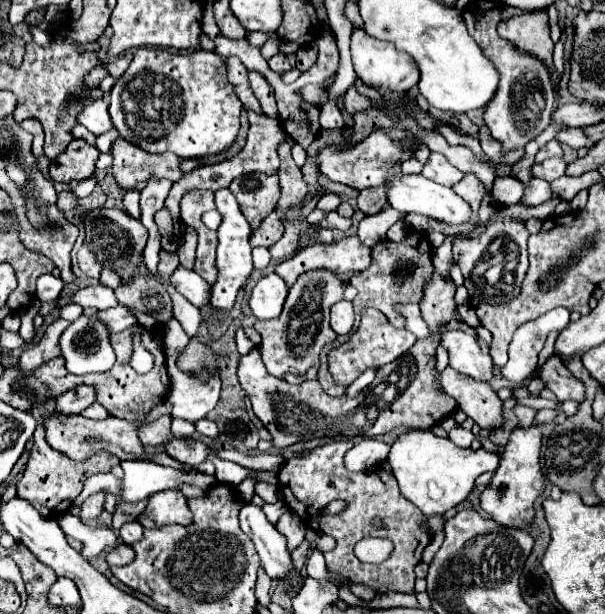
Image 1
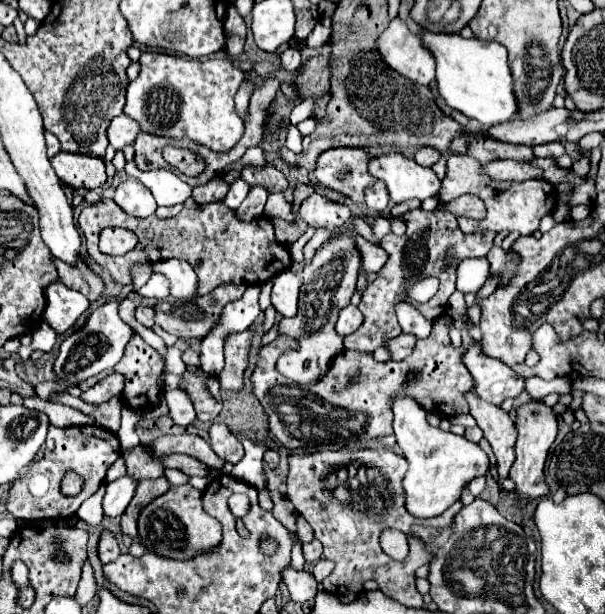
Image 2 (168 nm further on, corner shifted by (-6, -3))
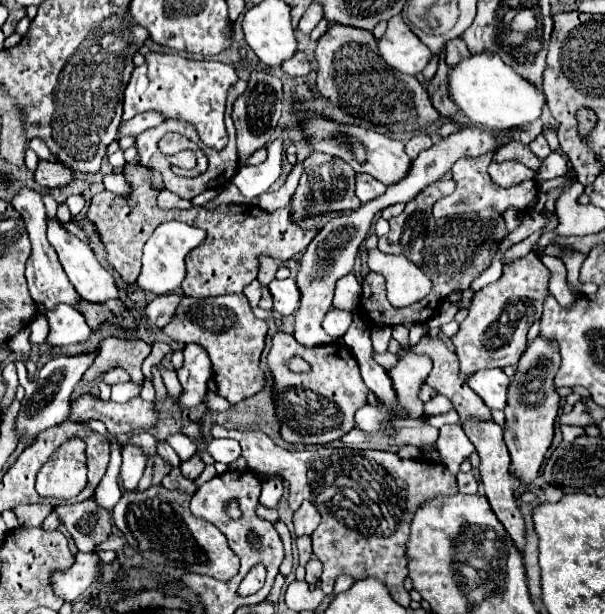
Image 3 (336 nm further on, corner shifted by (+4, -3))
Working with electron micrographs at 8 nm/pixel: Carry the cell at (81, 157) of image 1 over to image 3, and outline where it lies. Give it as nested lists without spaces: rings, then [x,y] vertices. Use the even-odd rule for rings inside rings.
[[[40,160],[38,168],[34,172],[34,180],[44,188],[60,188],[70,184],[74,178],[74,172],[70,168],[64,168],[60,162],[46,162]]]

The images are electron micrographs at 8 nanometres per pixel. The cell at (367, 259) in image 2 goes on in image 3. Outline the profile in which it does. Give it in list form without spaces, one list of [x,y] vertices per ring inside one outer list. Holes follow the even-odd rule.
[[[370,250],[366,262],[372,272],[384,276],[387,298],[394,308],[412,306],[414,302],[422,300],[432,288],[428,276],[404,256],[392,256],[380,250]]]

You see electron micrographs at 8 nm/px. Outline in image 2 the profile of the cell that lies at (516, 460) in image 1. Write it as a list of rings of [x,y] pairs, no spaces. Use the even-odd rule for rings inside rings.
[[[530,400],[516,408],[516,428],[518,428],[518,442],[516,442],[516,464],[510,470],[510,478],[516,482],[518,496],[540,498],[548,494],[548,486],[544,482],[544,464],[548,458],[548,450],[558,434],[558,420],[550,406],[540,400]]]

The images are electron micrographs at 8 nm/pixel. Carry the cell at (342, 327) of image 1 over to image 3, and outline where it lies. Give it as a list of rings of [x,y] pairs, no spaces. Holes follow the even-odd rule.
[[[332,308],[326,316],[324,316],[324,330],[328,336],[332,338],[342,338],[344,332],[350,328],[354,316],[352,312],[346,312],[346,310],[338,310],[338,308]]]

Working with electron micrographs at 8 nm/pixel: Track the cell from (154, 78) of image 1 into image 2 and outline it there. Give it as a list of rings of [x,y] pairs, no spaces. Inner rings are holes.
[[[144,52],[140,74],[128,84],[124,114],[142,124],[142,132],[156,136],[188,136],[214,152],[230,150],[242,136],[242,118],[236,112],[234,96],[244,82],[244,72],[228,58],[190,60],[170,54]]]

